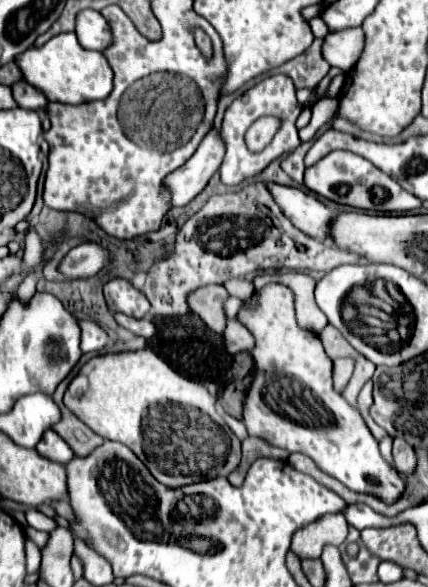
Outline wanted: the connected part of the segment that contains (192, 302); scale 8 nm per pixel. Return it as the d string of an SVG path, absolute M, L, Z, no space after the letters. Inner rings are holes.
M218 284L200 286L188 294L188 308L190 308L190 312L198 314L210 330L222 334L222 330L226 326L222 302L226 298L228 298L228 292Z

